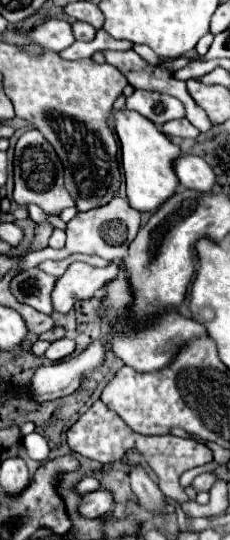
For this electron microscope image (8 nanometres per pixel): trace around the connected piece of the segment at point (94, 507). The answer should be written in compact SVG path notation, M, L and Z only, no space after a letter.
M95 490L87 492L79 502L79 512L85 518L97 518L105 516L113 504L113 492L111 490Z

